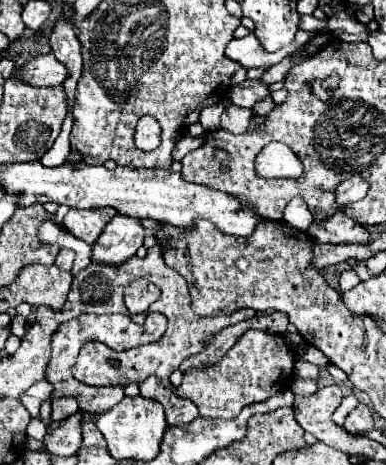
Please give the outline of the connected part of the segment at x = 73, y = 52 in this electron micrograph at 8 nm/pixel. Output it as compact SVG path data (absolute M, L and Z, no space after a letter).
M58 18L54 22L54 30L50 34L50 46L52 46L52 54L72 72L72 76L64 82L66 94L68 94L68 112L72 112L74 108L74 90L78 84L78 78L82 74L82 56L80 56L80 42L72 30L72 24Z

